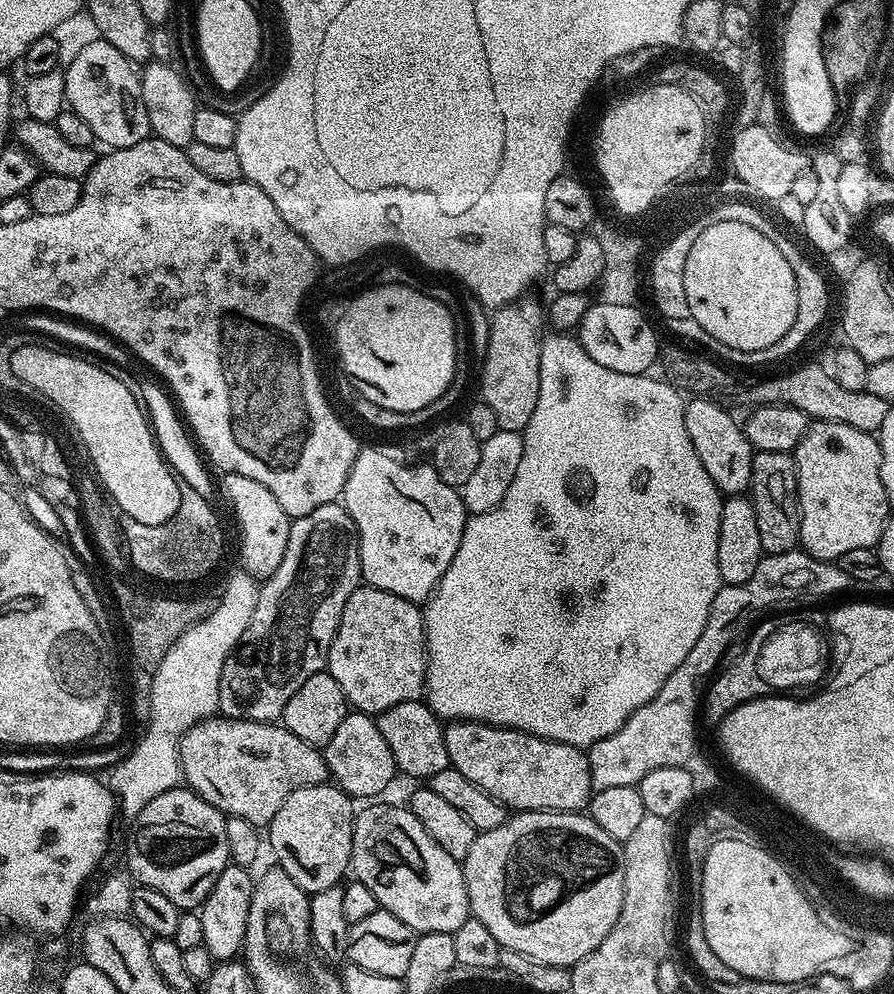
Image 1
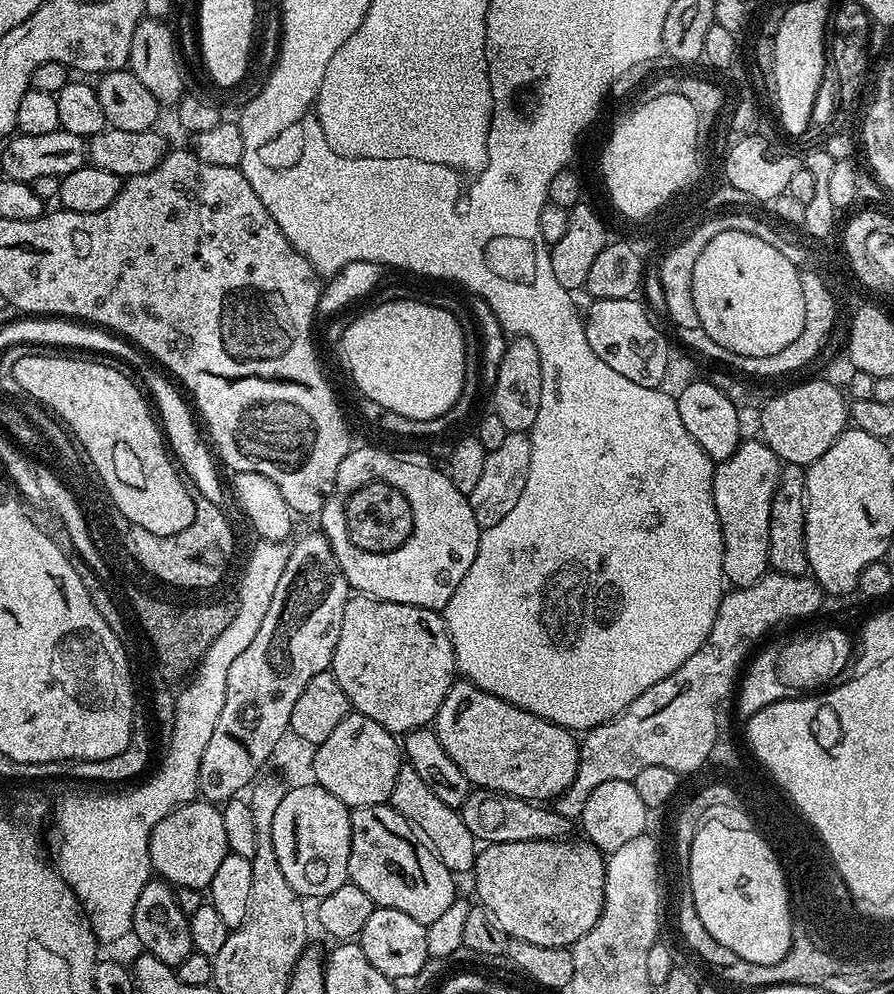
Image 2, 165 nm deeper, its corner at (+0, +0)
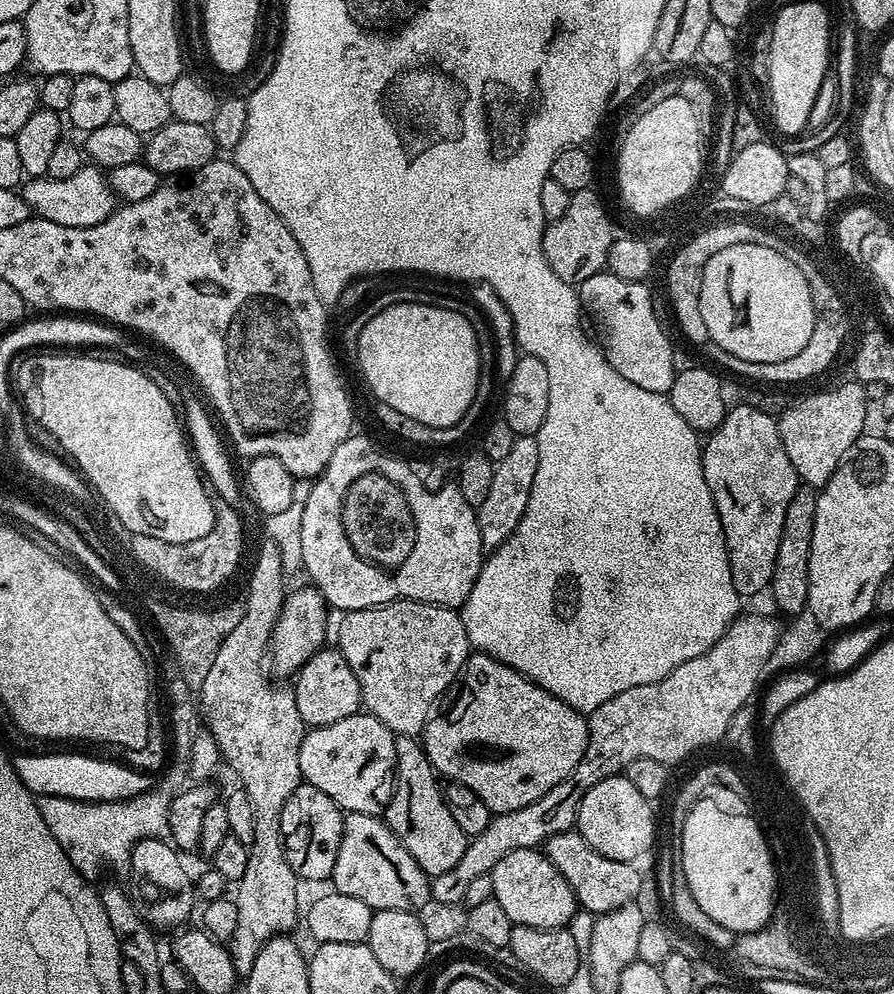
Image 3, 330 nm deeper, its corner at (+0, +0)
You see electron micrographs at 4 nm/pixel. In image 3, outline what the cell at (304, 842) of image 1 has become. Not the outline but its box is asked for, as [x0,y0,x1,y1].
[280,783,345,881]

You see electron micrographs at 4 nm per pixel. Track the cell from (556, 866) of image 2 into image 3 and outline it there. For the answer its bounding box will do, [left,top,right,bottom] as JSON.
[492,848,578,928]

